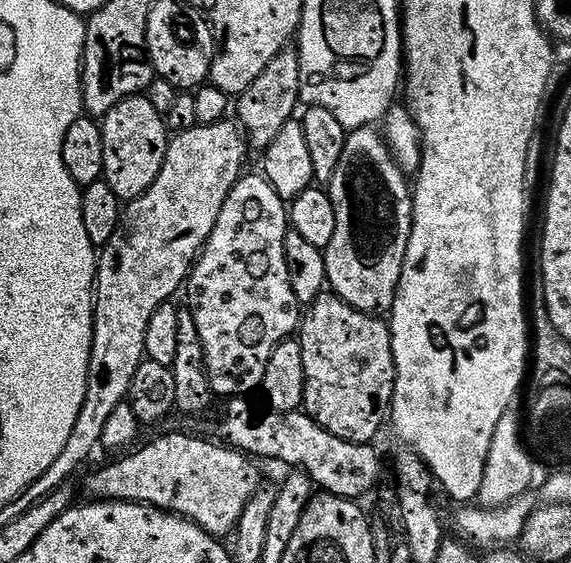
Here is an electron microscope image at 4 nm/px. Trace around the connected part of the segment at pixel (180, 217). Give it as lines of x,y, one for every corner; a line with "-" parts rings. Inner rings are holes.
271,66
267,68
243,92
242,99
248,100
248,104
239,121
222,118
214,124
194,126
176,140
174,137
167,145
157,182
128,207
131,208
128,212
126,209
127,241
123,244
123,253
107,288
100,287
97,292
95,349
90,352
86,404
61,457
33,487
16,499
18,504
27,500
27,507
32,511
39,500
61,487
92,454
111,414
128,399
136,371
145,360
149,322
155,311
168,303
179,287
184,287
197,253
206,244
209,234
213,234
221,206
235,185
236,173
227,171
246,158
251,136
257,135
259,128
278,129
296,115
299,77
275,70

